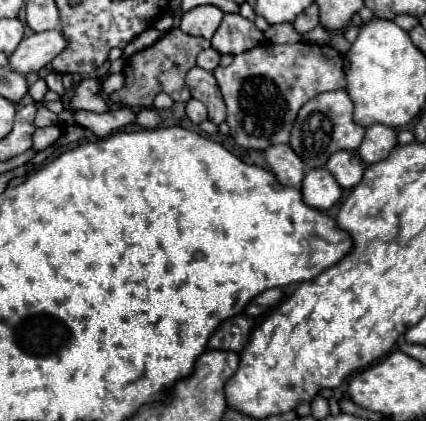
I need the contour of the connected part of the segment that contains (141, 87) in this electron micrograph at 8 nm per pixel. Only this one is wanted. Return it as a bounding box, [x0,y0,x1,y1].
[108,29,210,109]

